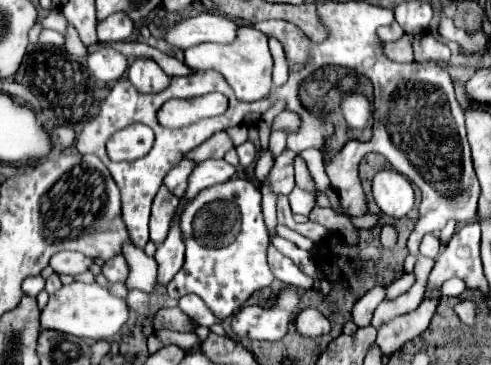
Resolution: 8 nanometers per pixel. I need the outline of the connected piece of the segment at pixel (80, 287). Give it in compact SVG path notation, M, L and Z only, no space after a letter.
M74 282L62 286L54 296L50 296L48 304L42 308L40 330L58 330L64 334L72 334L78 338L90 340L112 340L112 336L126 324L128 306L120 298L112 298L108 288L98 284Z

